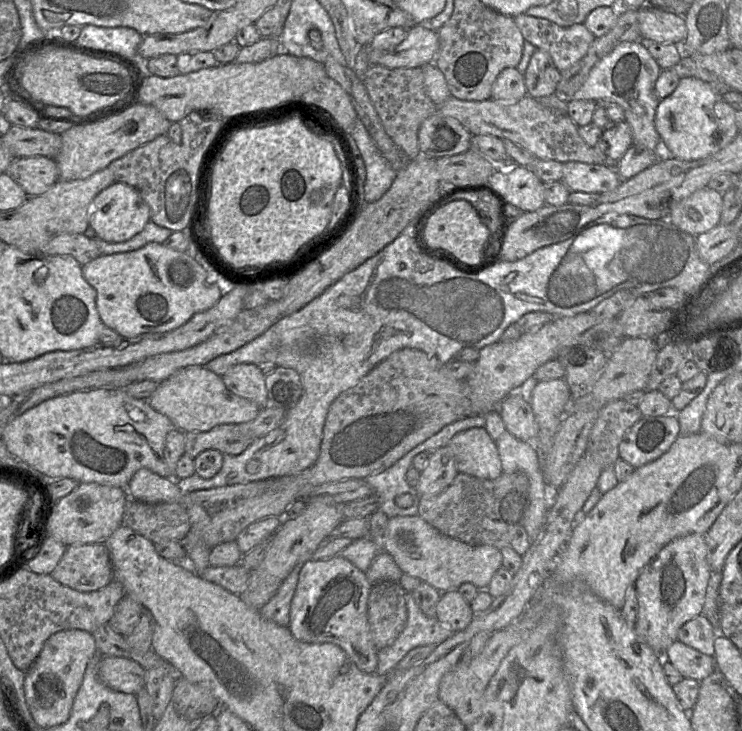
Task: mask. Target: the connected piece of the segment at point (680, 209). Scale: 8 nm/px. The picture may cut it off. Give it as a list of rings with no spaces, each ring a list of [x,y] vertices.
[[[703,187],[668,205],[667,220],[680,230],[697,237],[720,223],[723,193]]]

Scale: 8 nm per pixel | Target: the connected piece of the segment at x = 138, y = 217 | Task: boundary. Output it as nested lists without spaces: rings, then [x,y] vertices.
[[[114,182],[99,192],[89,210],[89,227],[94,229],[97,238],[110,243],[124,242],[139,233],[150,221],[150,208],[134,187]]]

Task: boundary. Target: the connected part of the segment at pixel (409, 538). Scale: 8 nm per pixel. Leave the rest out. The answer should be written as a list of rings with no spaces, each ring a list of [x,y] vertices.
[[[419,515],[389,518],[386,532],[381,538],[381,547],[393,557],[396,564],[405,574],[430,584],[441,593],[457,590],[463,583],[471,583],[479,590],[485,590],[488,588],[494,573],[502,567],[502,554],[498,548],[488,545],[470,545],[448,537],[423,520]]]

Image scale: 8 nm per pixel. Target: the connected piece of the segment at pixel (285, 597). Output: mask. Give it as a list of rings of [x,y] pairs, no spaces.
[[[302,564],[295,566],[276,594],[261,608],[260,613],[264,618],[289,627],[291,601],[298,584],[301,566]]]

